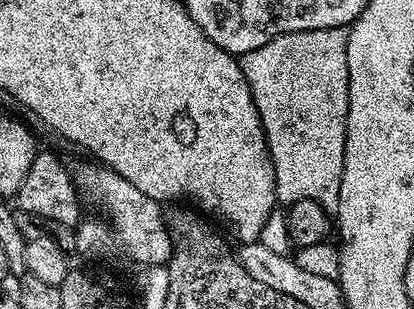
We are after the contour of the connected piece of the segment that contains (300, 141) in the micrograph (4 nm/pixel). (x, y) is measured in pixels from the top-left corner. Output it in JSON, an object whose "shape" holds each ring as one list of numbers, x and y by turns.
{"shape":[[322,28,308,32,291,32,288,36,275,36,265,46,247,52,241,57,245,82,251,91,253,102,259,111,263,133,267,139,267,154,273,162,275,171,275,194,278,203,289,206,298,200,312,200,328,213,335,214,339,211,339,195,341,194,341,178,345,166,345,134,347,133,347,111,349,110,349,54,347,53,347,28]]}

